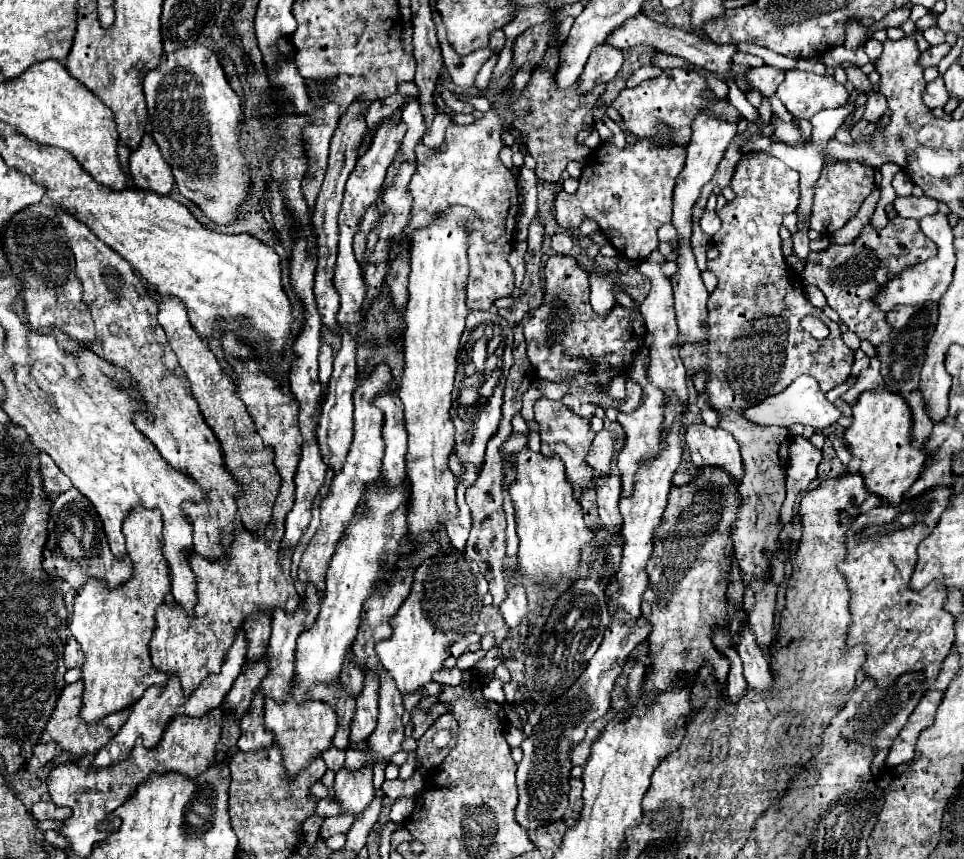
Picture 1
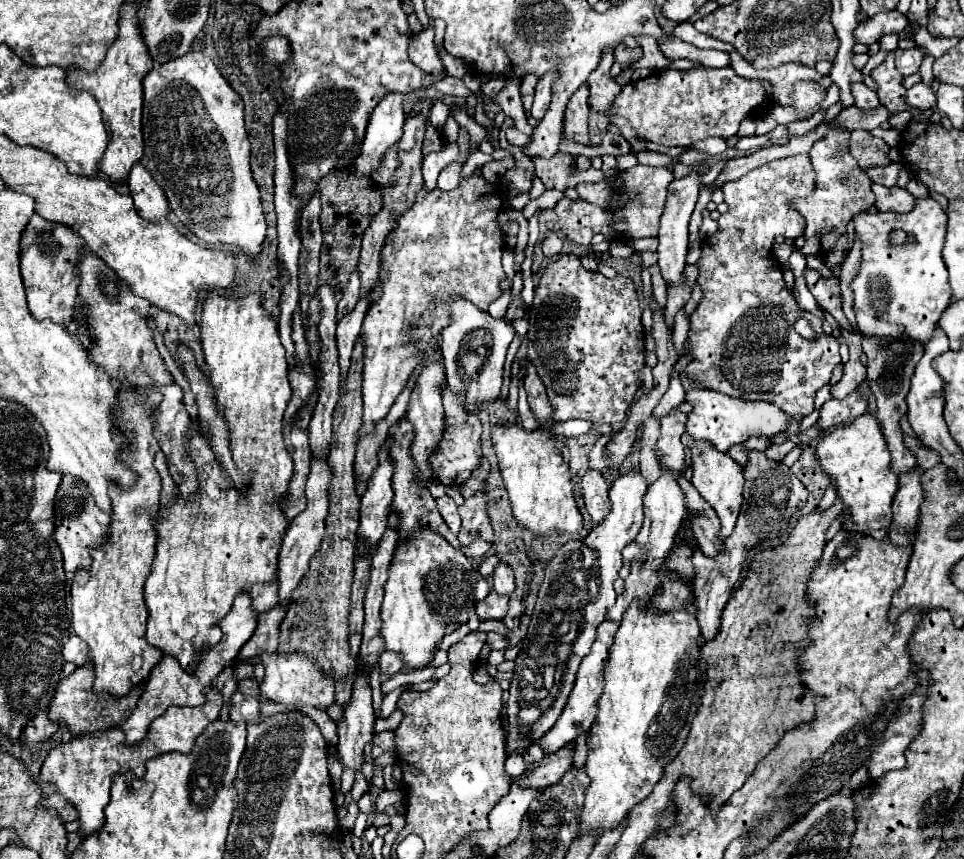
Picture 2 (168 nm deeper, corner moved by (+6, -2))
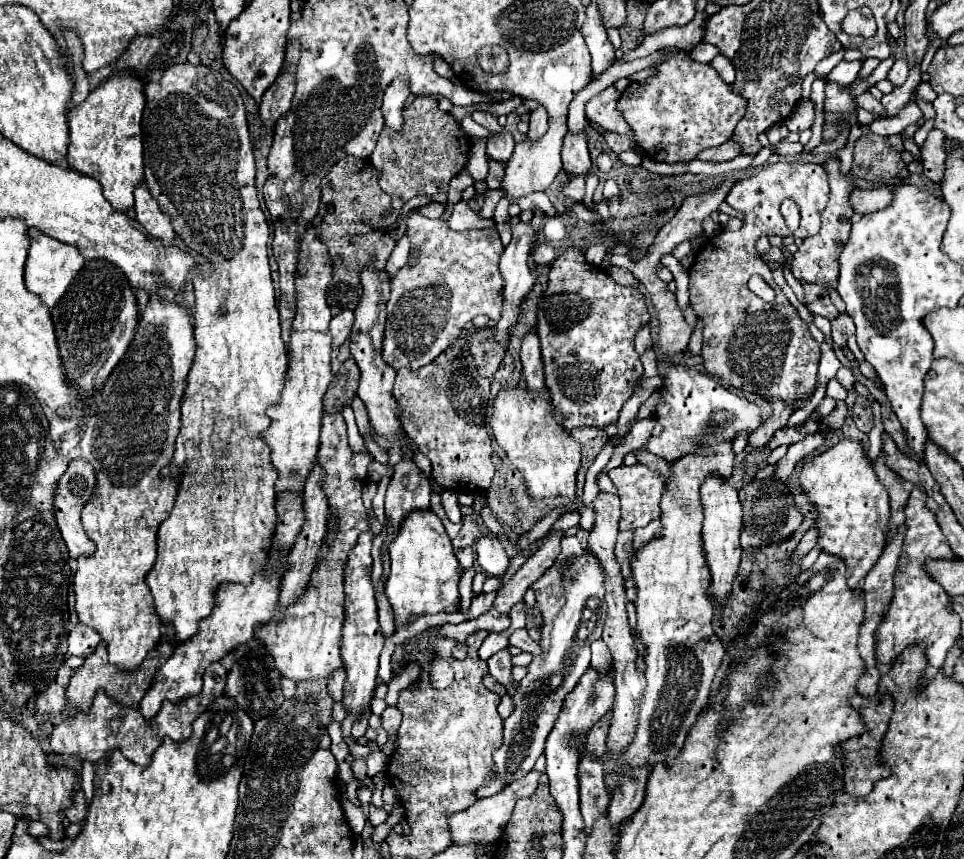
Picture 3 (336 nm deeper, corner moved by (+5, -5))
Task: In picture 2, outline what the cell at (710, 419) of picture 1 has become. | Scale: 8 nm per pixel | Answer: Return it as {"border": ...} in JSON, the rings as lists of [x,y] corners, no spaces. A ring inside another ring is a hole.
{"border":[[[692,388],[686,394],[686,400],[694,406],[694,410],[688,414],[686,420],[686,432],[694,440],[708,440],[712,442],[718,450],[726,452],[730,444],[740,444],[746,442],[748,438],[758,438],[758,436],[774,436],[778,432],[784,432],[794,420],[788,412],[780,410],[772,402],[746,402],[738,398],[730,398],[720,392],[710,392],[704,388]]]}

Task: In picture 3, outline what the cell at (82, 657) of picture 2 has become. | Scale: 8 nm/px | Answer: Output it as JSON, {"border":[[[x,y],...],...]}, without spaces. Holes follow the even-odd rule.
{"border":[[[79,623],[69,633],[69,653],[77,655],[77,657],[89,657],[95,651],[95,647],[99,645],[99,641],[101,641],[101,637],[97,635],[97,631],[93,627]]]}

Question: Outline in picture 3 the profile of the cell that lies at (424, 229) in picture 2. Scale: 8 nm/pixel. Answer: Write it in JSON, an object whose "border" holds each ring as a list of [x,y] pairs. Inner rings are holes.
{"border":[[[413,213],[407,221],[407,235],[413,247],[421,247],[421,257],[415,267],[403,267],[391,279],[391,297],[387,301],[387,327],[383,341],[383,359],[393,369],[419,369],[431,363],[441,351],[451,345],[451,339],[457,339],[461,329],[473,321],[477,315],[489,315],[493,321],[501,317],[503,303],[503,277],[499,273],[499,259],[503,245],[495,229],[479,231],[451,231],[441,219],[425,219],[419,213]]]}

